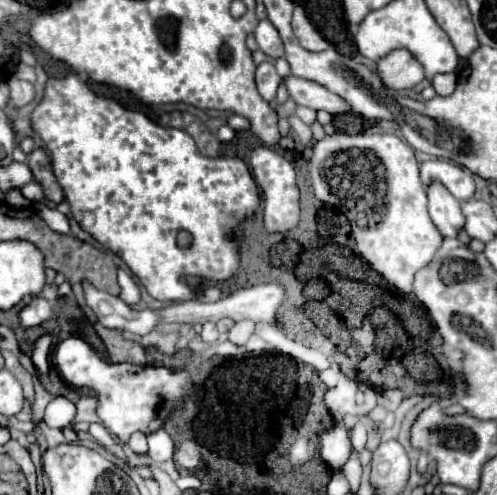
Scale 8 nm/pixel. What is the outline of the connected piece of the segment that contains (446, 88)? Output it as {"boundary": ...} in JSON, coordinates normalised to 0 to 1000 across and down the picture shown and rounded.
{"boundary":[[[913,145],[909,149],[881,149],[881,154],[873,154],[869,174],[881,194],[905,194],[918,178],[918,162],[922,162],[922,154]]]}

